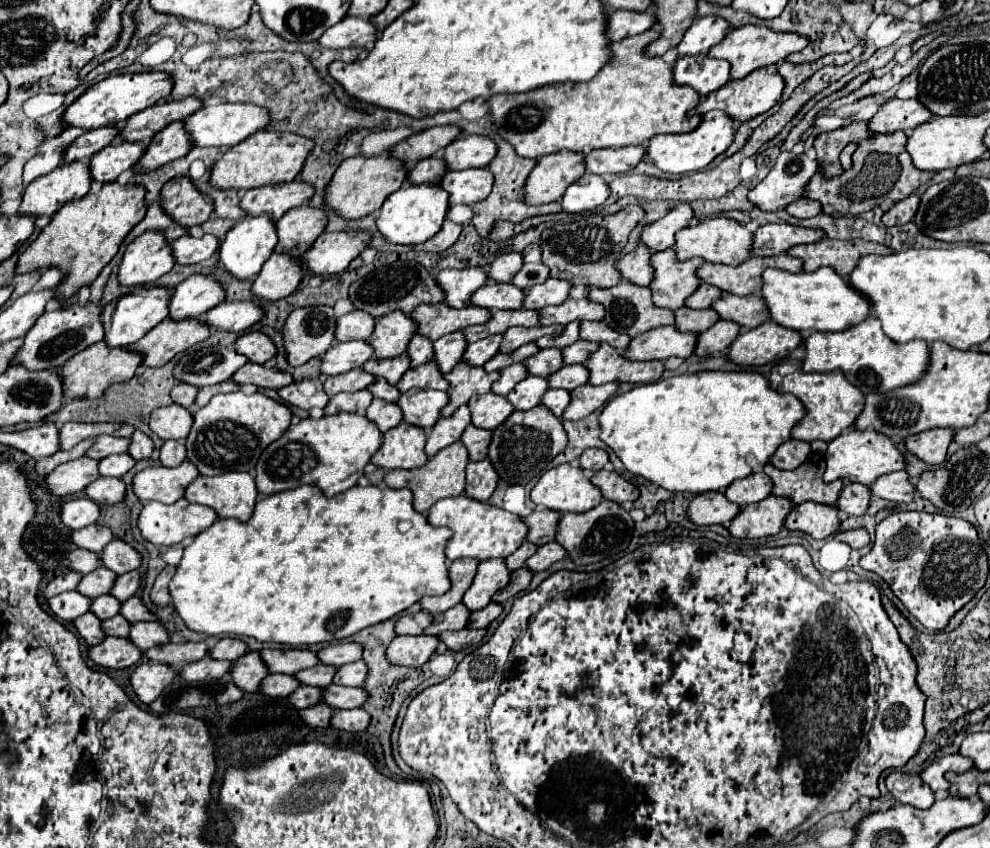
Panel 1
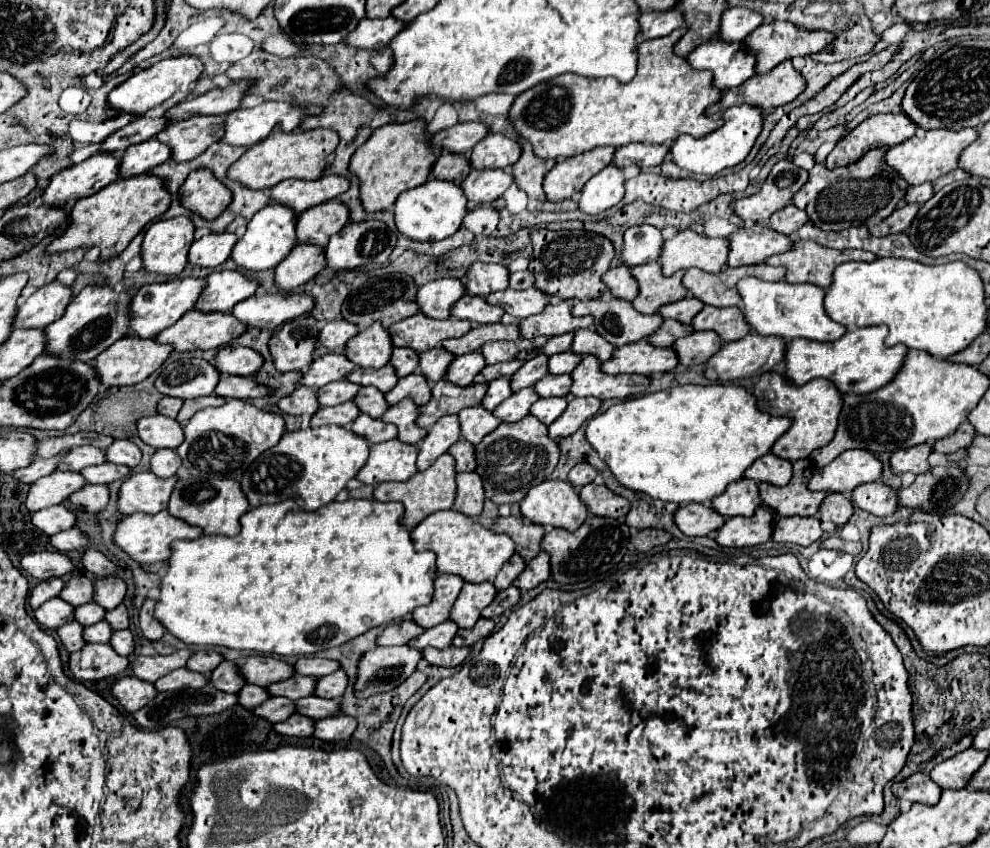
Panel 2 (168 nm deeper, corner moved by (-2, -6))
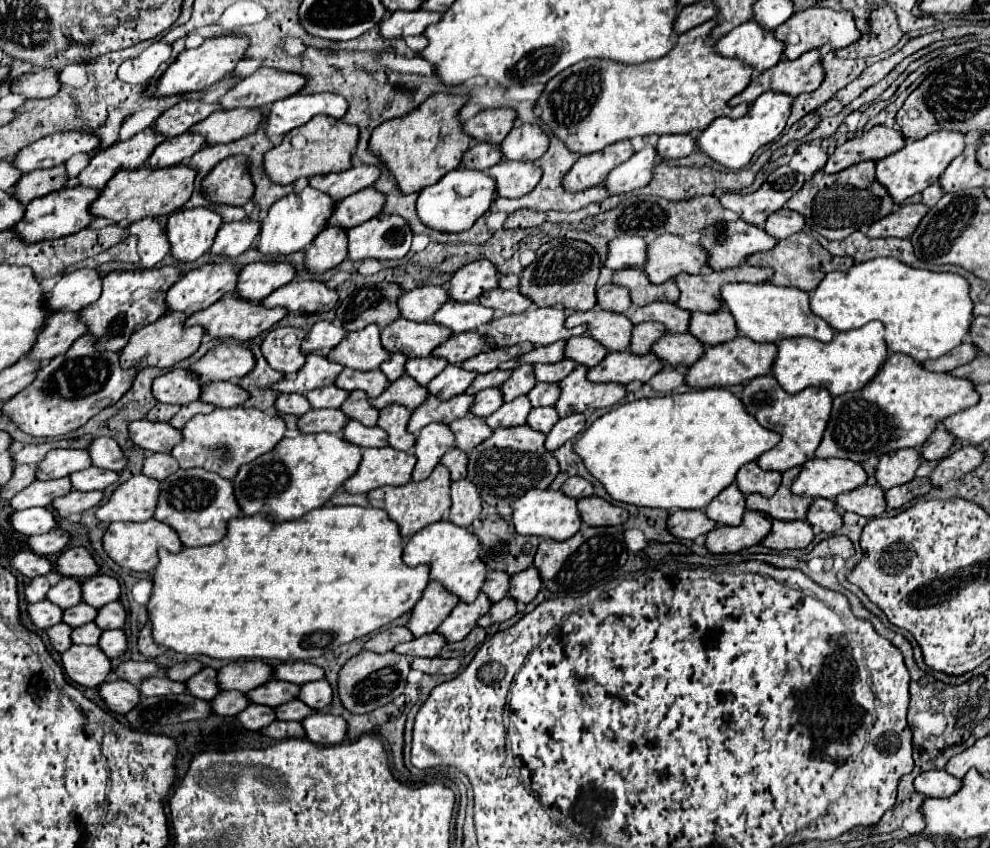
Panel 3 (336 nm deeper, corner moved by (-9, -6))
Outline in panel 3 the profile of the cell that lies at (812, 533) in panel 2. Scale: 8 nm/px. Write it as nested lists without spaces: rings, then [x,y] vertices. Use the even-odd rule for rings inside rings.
[[[772,521],[770,533],[764,537],[762,545],[768,549],[804,549],[814,539],[812,527],[806,521]]]

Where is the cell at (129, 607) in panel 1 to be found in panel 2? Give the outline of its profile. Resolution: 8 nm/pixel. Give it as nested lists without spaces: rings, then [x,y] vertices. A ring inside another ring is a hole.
[[[119,605],[115,607],[113,611],[109,611],[105,615],[105,621],[111,623],[111,627],[117,631],[117,629],[127,629],[129,627],[129,611],[125,605]]]

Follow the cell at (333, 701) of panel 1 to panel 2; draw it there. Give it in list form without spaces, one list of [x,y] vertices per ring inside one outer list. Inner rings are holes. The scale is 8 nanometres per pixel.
[[[317,695],[297,699],[295,705],[297,705],[297,713],[307,715],[307,717],[317,719],[317,721],[341,713],[341,701],[339,699],[321,699]]]

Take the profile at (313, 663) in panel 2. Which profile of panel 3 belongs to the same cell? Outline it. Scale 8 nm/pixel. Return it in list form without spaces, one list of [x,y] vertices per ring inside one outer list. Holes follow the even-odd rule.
[[[296,661],[296,663],[280,663],[278,667],[274,667],[272,677],[278,679],[278,681],[304,685],[304,683],[310,683],[310,681],[324,679],[324,671],[320,667],[316,667],[316,665]]]

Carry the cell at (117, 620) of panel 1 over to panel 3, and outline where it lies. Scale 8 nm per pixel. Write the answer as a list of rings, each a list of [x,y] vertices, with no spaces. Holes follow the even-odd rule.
[[[86,623],[82,627],[72,629],[72,643],[76,645],[96,645],[102,631],[96,627],[96,623]]]

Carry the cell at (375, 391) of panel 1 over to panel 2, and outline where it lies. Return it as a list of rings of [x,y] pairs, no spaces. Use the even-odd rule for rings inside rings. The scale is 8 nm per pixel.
[[[363,387],[357,397],[355,397],[355,403],[361,411],[369,413],[371,417],[377,417],[381,419],[381,415],[389,409],[389,403],[385,403],[385,397],[383,393],[379,393],[375,387]]]

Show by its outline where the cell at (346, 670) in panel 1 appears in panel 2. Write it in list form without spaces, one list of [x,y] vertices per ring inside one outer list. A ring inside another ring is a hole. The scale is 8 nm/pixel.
[[[343,669],[331,673],[331,675],[325,675],[317,681],[317,689],[315,689],[315,695],[319,697],[325,697],[325,699],[337,699],[345,693],[349,685],[349,677]]]

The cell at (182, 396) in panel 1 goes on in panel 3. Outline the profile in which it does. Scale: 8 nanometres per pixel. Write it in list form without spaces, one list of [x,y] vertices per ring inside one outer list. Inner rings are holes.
[[[156,403],[150,411],[148,411],[148,415],[146,415],[146,419],[148,421],[170,421],[176,413],[178,413],[178,409],[180,409],[180,405],[166,405],[166,403]]]

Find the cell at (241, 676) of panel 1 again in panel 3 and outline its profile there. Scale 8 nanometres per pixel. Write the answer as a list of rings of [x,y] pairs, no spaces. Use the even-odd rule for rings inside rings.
[[[208,667],[200,669],[186,681],[186,693],[196,695],[198,699],[214,699],[220,693],[216,683],[216,671]]]

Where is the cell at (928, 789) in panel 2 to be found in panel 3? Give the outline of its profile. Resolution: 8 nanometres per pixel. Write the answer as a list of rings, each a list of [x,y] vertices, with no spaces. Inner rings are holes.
[[[932,769],[932,771],[920,773],[914,779],[914,787],[916,791],[920,791],[926,797],[950,797],[962,787],[962,779],[948,775],[948,771],[944,769],[940,771]]]

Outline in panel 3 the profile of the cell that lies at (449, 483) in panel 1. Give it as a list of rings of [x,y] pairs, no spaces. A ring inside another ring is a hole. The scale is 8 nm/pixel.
[[[436,465],[428,479],[406,483],[402,487],[378,487],[368,493],[368,503],[376,509],[386,509],[388,517],[398,523],[402,537],[412,537],[430,523],[444,519],[450,511],[450,473],[444,465]]]

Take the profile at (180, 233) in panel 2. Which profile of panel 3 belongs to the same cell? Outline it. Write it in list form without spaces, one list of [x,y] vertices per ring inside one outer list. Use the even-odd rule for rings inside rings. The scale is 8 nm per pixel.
[[[206,207],[180,209],[168,217],[168,241],[170,253],[178,261],[196,261],[210,251],[216,231],[222,225],[222,217]]]

